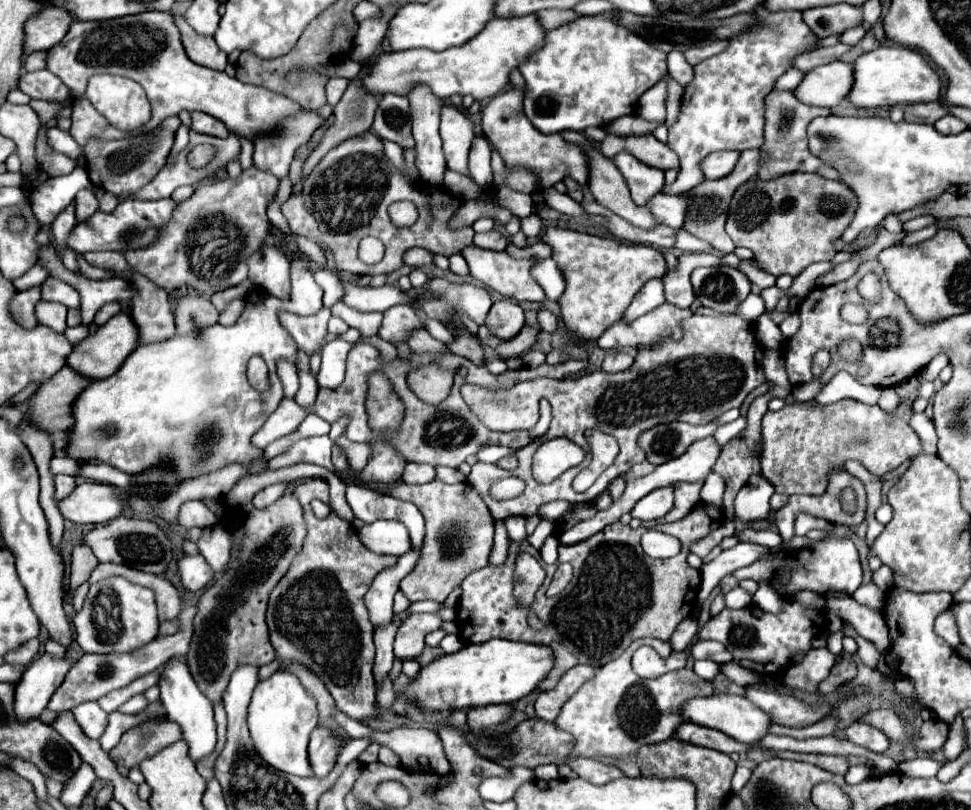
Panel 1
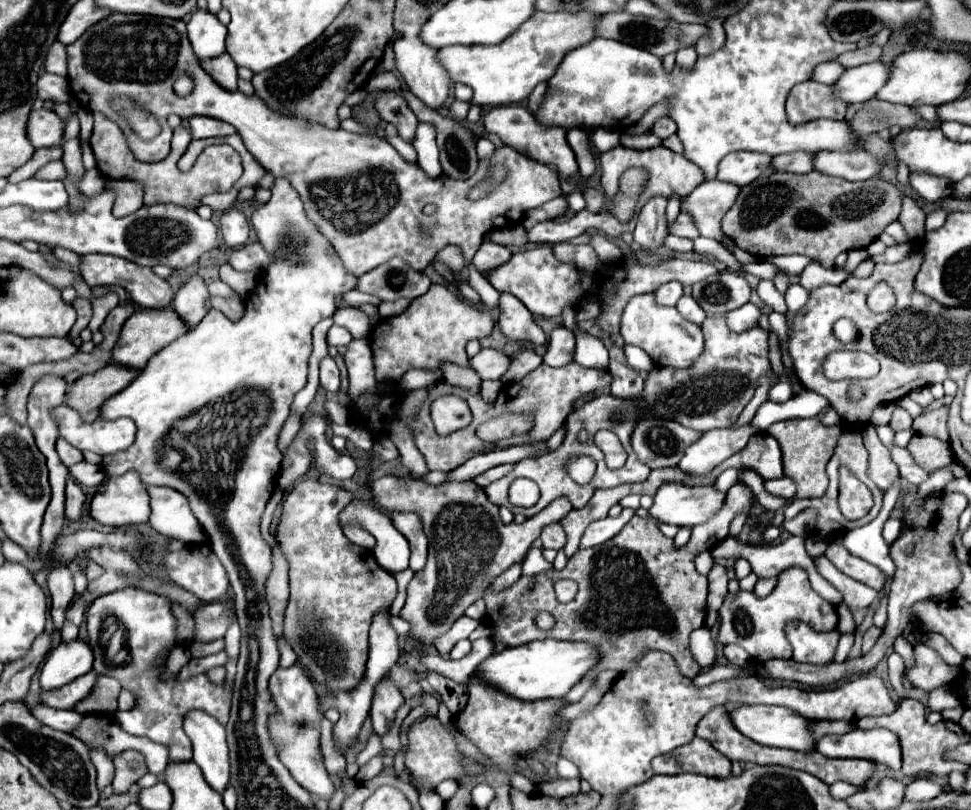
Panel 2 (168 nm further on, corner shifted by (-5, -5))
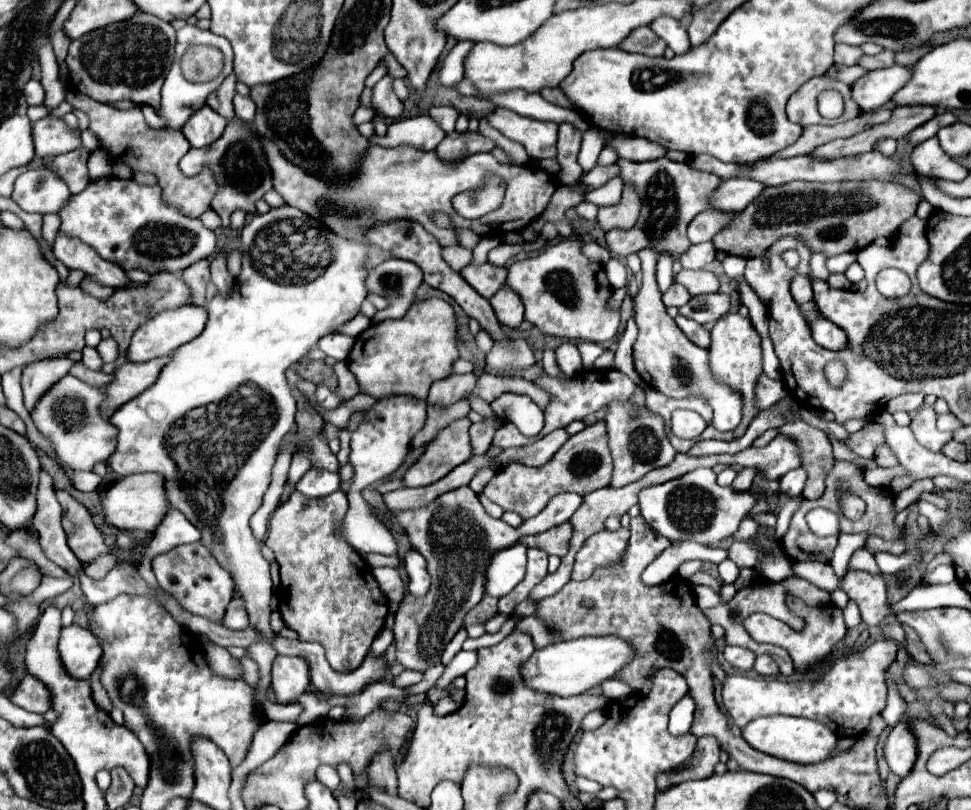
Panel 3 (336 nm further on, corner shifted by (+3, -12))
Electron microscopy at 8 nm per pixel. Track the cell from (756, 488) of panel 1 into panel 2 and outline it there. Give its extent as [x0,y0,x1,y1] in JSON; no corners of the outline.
[765,478,795,498]

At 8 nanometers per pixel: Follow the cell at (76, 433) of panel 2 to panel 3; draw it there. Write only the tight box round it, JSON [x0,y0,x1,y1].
[31,375,117,471]

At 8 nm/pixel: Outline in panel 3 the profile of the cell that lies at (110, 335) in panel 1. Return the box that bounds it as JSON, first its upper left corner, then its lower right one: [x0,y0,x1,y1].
[127,305,207,363]

